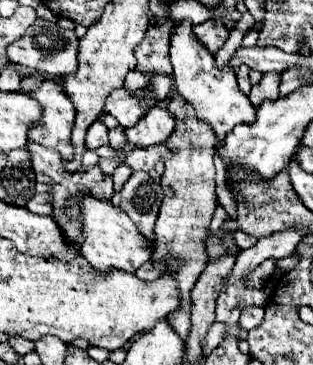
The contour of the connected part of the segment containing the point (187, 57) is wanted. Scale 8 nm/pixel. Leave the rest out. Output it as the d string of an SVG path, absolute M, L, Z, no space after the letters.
M188 20L176 22L170 44L170 60L174 66L176 90L194 106L196 116L212 126L218 140L224 140L228 130L232 130L236 124L252 124L252 120L256 120L256 108L250 104L248 96L242 94L242 90L238 88L234 70L214 66L214 56L194 36L192 24Z

